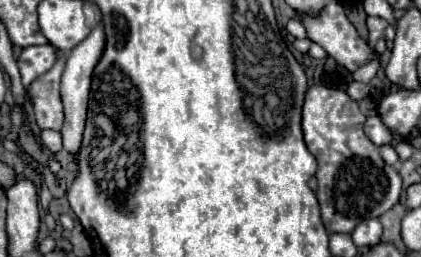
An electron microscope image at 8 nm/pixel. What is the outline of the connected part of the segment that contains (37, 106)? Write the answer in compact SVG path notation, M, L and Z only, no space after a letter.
M60 51L60 59L56 65L34 79L30 85L30 97L34 101L34 113L36 113L36 123L40 129L52 129L60 131L64 123L64 113L62 113L62 103L60 103L60 79L64 71L64 53Z

